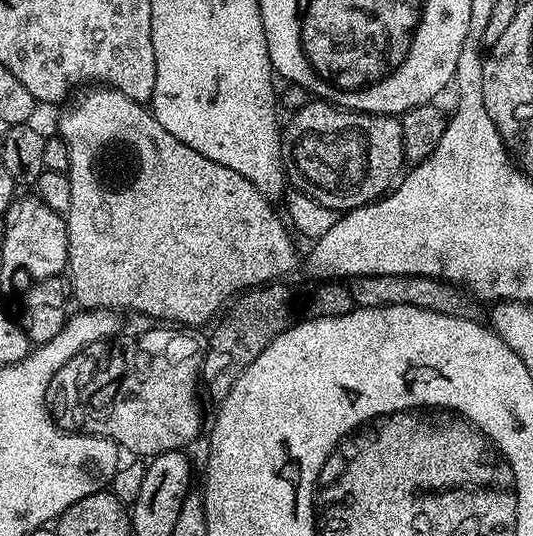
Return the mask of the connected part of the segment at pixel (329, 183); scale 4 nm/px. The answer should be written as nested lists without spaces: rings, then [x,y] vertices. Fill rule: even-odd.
[[[318,98],[310,102],[312,104],[296,110],[295,117],[288,124],[286,121],[281,132],[286,179],[290,183],[292,180],[295,183],[292,185],[298,191],[326,208],[350,210],[380,199],[404,171],[405,149],[400,121],[394,116],[372,116],[369,112],[353,112],[350,108],[339,108],[336,104],[329,104]]]

